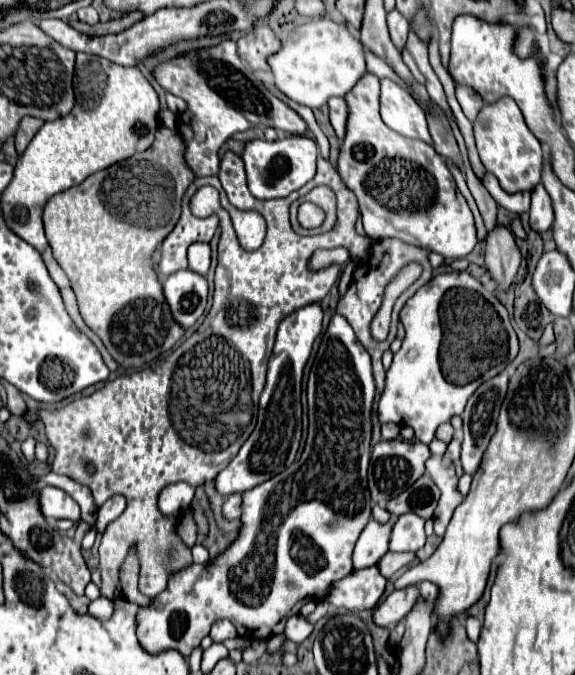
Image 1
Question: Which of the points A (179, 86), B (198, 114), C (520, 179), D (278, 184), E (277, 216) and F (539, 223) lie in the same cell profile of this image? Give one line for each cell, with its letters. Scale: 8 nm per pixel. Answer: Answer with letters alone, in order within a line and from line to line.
A B
C
D
E
F

